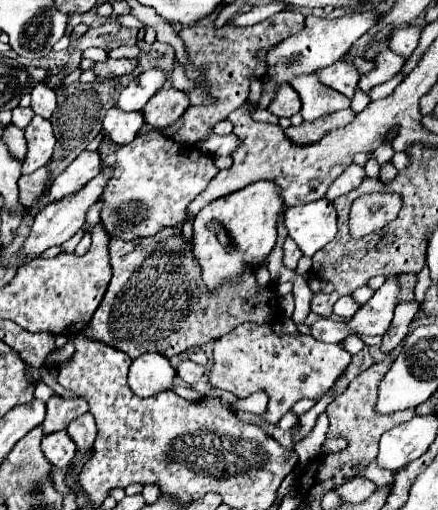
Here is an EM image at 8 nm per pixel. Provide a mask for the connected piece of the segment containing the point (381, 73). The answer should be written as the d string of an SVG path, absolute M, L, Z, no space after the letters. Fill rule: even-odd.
M385 43L380 44L380 53L374 60L374 68L368 74L360 76L358 86L368 94L368 90L376 84L382 84L386 80L390 80L392 76L396 76L404 66L404 58L396 56L392 48L386 46Z

